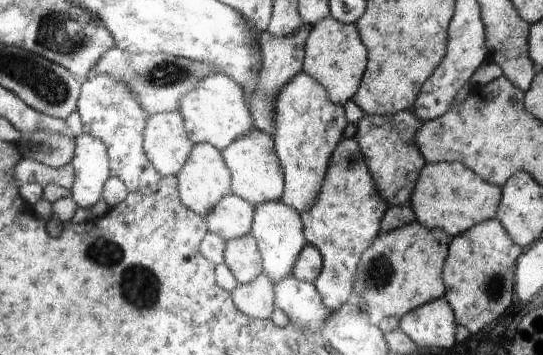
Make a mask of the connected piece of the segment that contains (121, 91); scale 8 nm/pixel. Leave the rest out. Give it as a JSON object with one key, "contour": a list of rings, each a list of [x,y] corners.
{"contour":[[[109,74],[88,77],[80,87],[76,111],[81,117],[83,133],[98,137],[105,143],[110,175],[121,179],[131,193],[155,194],[162,177],[144,150],[144,129],[150,115],[135,100],[134,93],[125,85],[113,82]]]}

